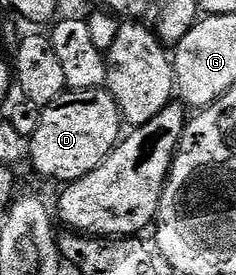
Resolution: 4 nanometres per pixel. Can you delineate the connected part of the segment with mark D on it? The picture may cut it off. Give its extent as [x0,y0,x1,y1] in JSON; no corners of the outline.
[29,88,121,179]

